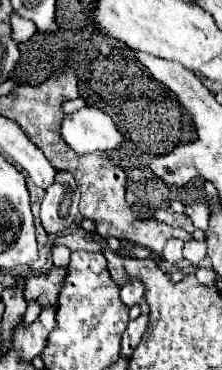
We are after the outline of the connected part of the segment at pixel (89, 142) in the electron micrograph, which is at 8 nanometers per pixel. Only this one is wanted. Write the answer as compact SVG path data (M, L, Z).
M83 107L65 115L61 121L61 137L77 153L117 149L123 141L113 119L95 107Z

